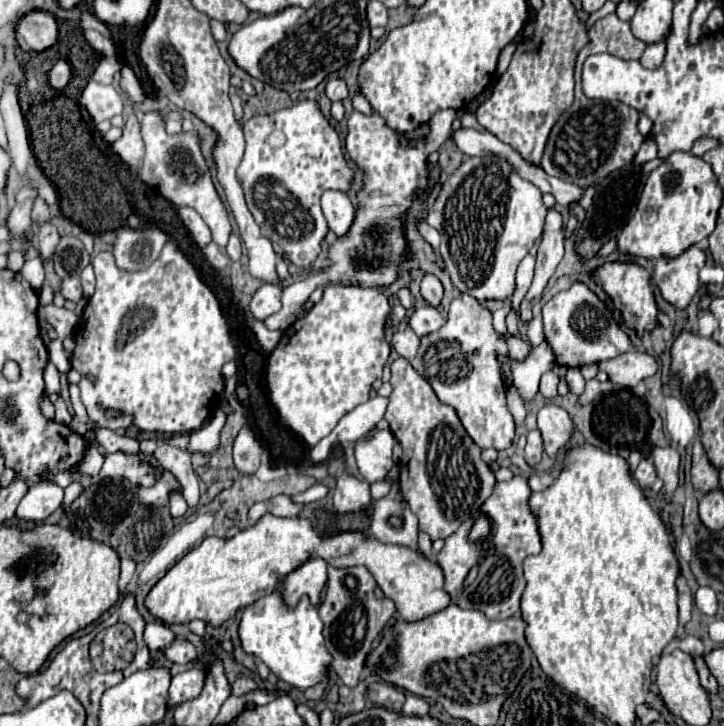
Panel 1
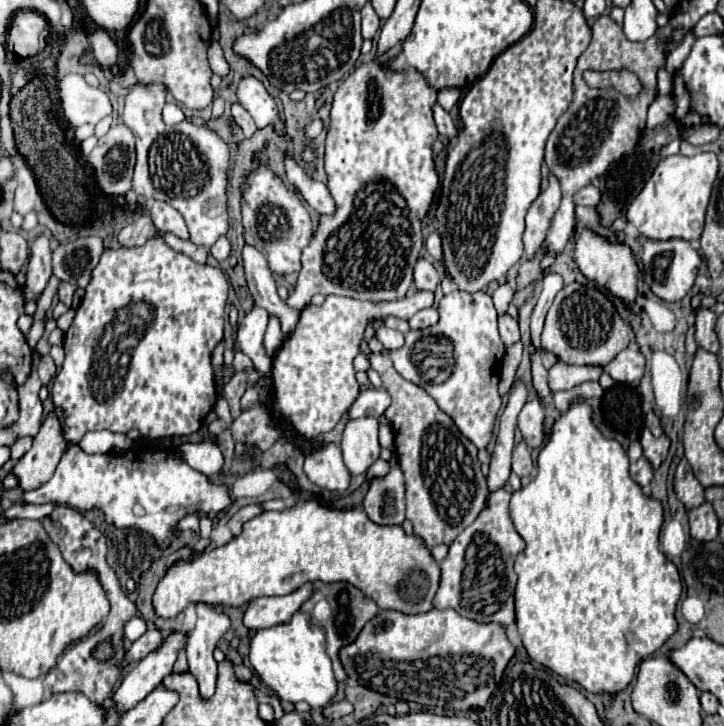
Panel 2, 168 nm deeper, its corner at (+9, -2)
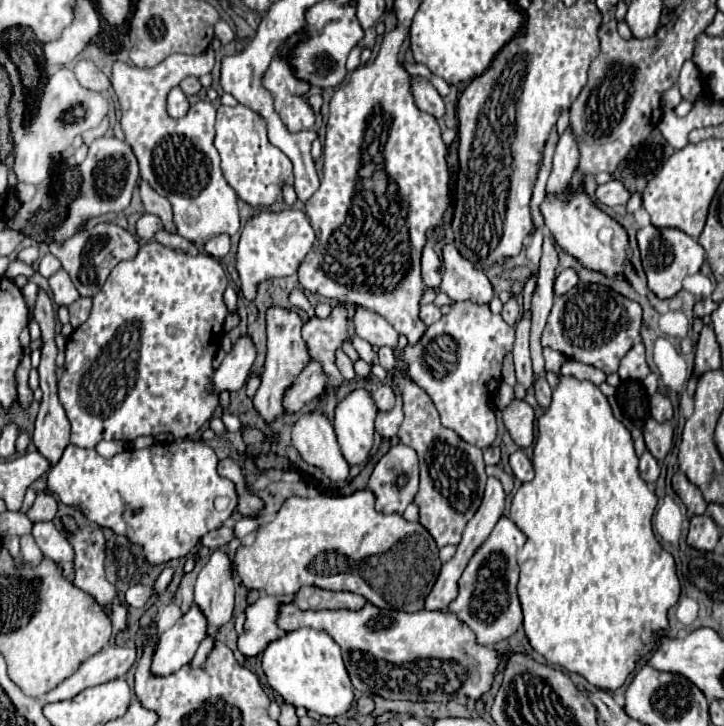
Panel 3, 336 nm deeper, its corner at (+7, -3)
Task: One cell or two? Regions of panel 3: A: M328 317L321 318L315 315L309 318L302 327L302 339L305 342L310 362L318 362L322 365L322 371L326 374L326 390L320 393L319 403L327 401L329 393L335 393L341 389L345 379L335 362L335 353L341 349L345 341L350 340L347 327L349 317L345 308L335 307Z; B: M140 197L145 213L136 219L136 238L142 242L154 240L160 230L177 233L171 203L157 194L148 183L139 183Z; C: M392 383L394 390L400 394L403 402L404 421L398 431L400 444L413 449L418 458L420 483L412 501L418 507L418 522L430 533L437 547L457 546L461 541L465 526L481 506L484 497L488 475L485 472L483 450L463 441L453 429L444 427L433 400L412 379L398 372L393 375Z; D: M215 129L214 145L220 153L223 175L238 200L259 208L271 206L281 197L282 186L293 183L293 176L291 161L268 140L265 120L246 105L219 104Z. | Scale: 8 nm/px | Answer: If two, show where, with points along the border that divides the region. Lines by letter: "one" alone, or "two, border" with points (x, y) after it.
A: one
B: two, border (145, 212), (154, 214), (161, 221), (164, 229)
C: one
D: one

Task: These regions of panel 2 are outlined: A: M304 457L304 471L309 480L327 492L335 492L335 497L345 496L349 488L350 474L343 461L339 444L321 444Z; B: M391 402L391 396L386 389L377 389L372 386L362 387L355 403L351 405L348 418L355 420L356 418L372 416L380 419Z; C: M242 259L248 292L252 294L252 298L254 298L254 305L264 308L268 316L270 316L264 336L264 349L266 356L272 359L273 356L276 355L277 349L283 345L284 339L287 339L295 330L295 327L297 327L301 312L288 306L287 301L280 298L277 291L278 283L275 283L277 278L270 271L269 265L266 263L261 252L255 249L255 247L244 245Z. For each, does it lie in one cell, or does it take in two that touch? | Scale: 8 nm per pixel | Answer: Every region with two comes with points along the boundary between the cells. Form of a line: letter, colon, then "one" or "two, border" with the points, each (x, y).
A: one
B: one
C: two, border (270, 317), (273, 316), (280, 324), (280, 330), (284, 338)

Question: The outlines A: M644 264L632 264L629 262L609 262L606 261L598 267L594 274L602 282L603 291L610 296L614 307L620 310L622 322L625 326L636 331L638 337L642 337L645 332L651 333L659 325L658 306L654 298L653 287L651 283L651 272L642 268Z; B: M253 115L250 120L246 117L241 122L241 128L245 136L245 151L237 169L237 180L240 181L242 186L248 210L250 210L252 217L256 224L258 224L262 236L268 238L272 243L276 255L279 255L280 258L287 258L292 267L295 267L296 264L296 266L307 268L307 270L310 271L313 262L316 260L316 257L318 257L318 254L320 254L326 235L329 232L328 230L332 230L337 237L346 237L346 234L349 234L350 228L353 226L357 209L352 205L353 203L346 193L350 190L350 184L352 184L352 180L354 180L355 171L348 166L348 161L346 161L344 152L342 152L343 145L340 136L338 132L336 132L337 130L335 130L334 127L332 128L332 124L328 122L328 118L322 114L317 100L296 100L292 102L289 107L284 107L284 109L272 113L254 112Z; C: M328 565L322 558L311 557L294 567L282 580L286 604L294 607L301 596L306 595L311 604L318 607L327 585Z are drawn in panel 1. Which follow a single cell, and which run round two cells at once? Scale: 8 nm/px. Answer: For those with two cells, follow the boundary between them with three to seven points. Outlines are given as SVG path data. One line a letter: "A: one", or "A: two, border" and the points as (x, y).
A: one
B: two, border (345, 193), (337, 189), (326, 189), (321, 194), (320, 209), (329, 229)
C: one

